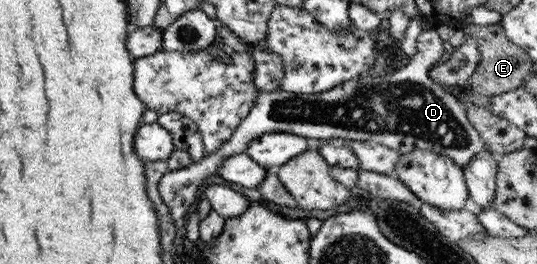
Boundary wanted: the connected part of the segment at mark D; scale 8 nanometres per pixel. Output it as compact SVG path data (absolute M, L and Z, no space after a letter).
M422 29L416 36L415 54L403 67L397 67L387 75L373 75L362 72L355 79L329 91L317 94L296 94L283 91L257 90L257 97L249 113L239 122L228 141L223 142L211 154L202 156L195 164L165 172L157 183L159 196L176 224L187 217L197 203L199 191L211 177L215 177L219 165L229 155L245 154L248 143L270 132L291 133L305 140L349 139L350 141L374 142L400 154L417 149L445 155L465 167L471 155L488 153L485 143L466 118L462 104L449 92L432 83L427 69L438 63L448 53L448 46L435 30Z

